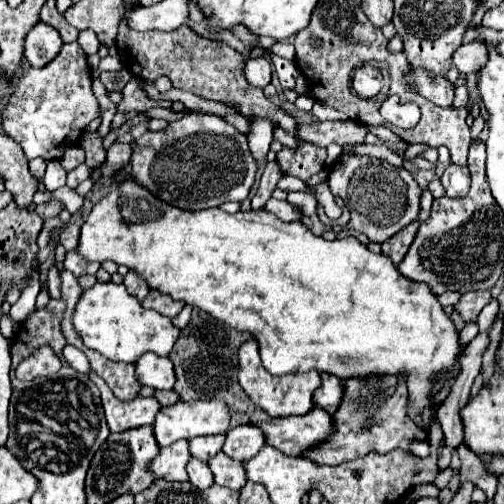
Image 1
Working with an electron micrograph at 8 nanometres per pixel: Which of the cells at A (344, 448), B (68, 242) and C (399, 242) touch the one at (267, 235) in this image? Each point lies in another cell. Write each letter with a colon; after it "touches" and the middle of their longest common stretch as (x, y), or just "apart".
A: touches (407, 389)
B: touches (79, 235)
C: touches (389, 257)

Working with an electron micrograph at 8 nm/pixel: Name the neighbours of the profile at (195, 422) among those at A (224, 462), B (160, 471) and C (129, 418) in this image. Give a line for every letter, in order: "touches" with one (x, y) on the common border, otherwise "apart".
A: apart
B: touches (174, 441)
C: touches (155, 415)

